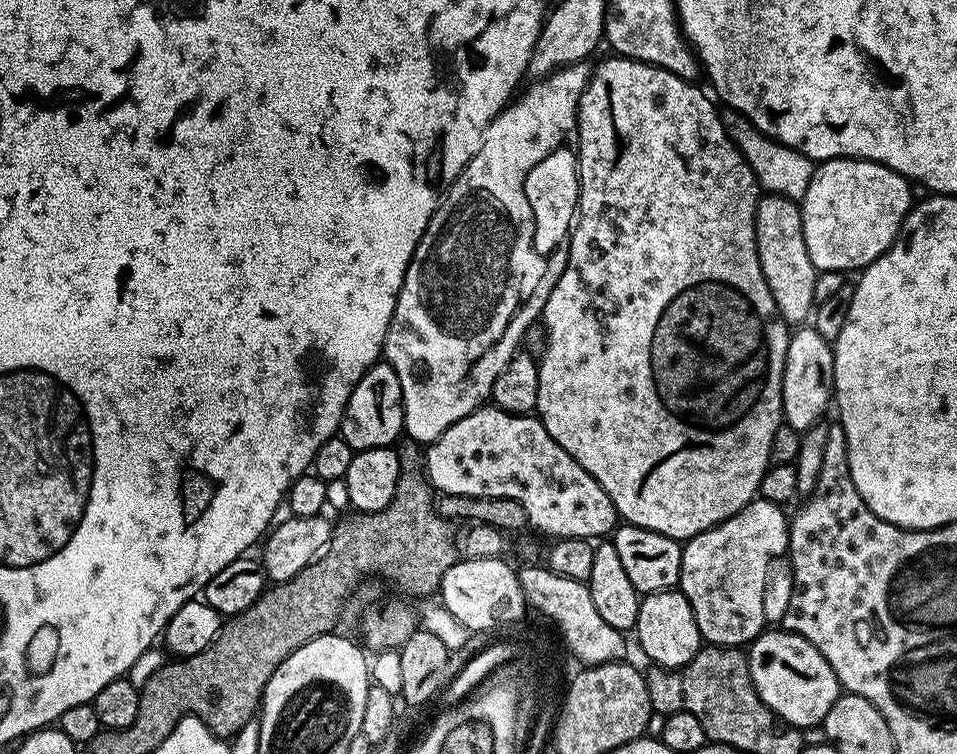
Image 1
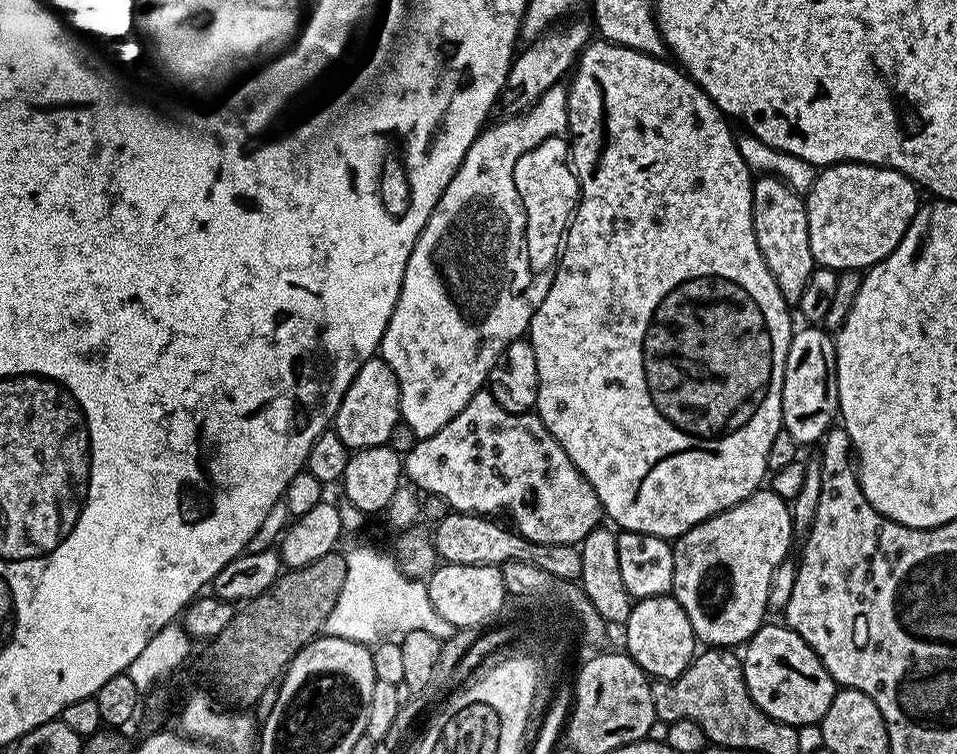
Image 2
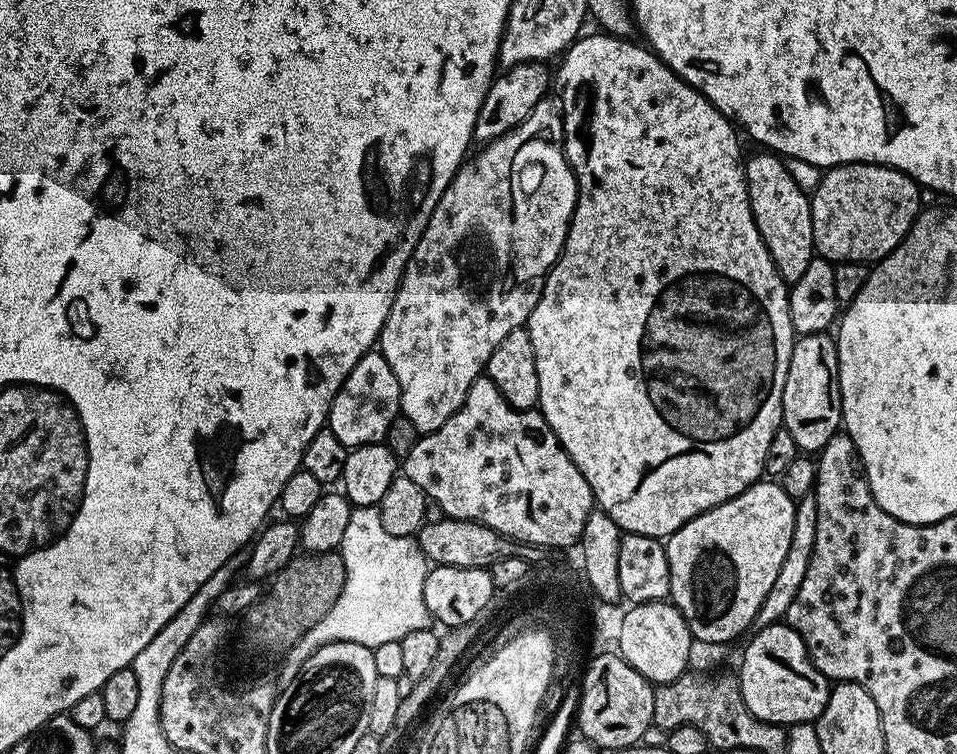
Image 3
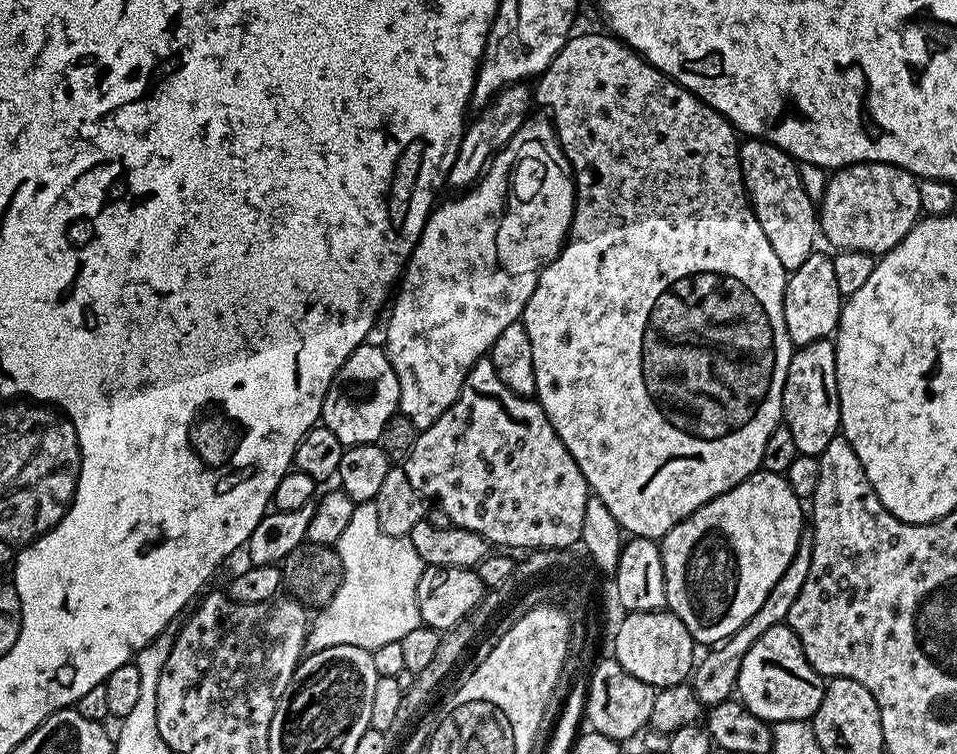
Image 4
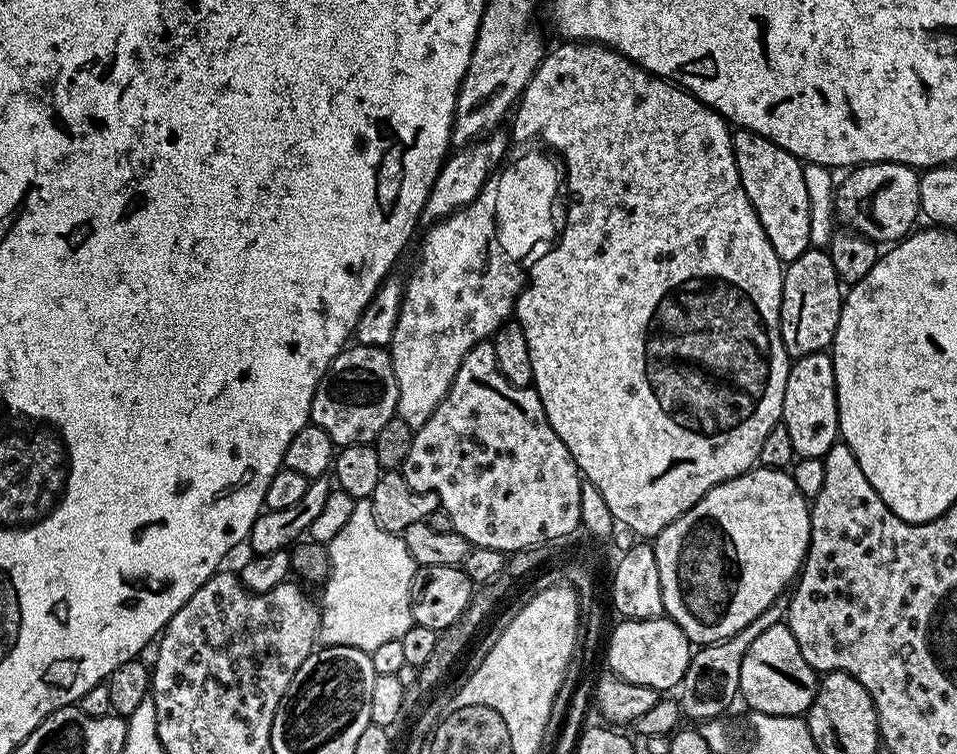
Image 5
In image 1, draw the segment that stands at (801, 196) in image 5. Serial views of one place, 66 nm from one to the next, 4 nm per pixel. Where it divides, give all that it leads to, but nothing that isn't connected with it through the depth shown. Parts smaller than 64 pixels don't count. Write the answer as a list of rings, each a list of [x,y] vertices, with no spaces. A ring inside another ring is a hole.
[[[764,194],[756,202],[756,249],[762,278],[770,286],[774,306],[789,326],[800,326],[814,312],[814,282],[818,275],[803,237],[800,204],[785,196]],[[805,319],[805,320],[804,320]]]

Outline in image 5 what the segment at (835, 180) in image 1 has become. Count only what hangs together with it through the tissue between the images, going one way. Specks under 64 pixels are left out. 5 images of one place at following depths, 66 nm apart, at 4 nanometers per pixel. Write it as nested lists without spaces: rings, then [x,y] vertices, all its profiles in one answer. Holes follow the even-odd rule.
[[[880,161],[857,165],[845,176],[833,197],[835,215],[848,223],[845,225],[877,244],[897,243],[913,231],[913,224],[921,215],[920,176],[915,169],[907,164]]]

